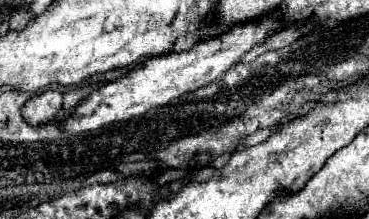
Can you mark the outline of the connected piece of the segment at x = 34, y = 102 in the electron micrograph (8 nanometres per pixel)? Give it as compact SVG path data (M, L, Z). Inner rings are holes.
M46 91L46 93L38 93L26 101L26 105L22 107L22 117L28 125L38 127L38 125L46 125L46 123L54 121L60 109L62 109L62 93Z

